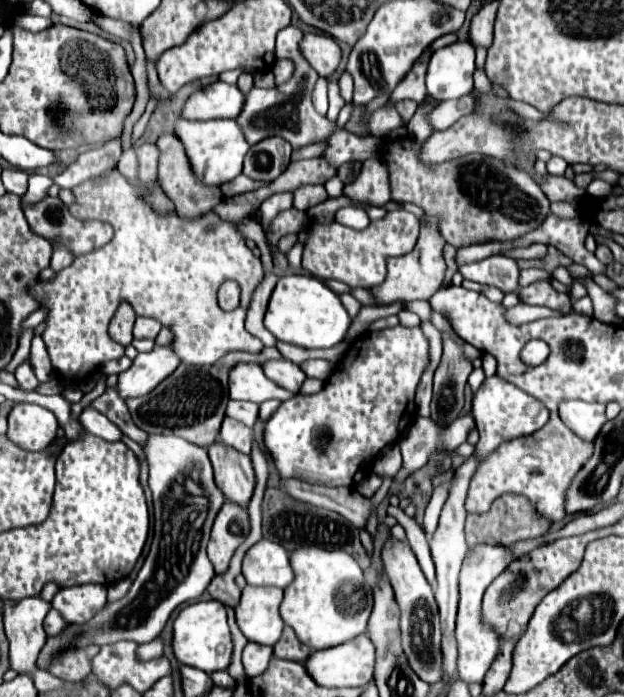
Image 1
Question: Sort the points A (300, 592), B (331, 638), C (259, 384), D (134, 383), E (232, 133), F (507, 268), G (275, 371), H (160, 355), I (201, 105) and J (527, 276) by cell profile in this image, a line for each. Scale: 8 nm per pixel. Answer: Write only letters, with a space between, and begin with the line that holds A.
A B
C
D H
E
F
G
I
J

